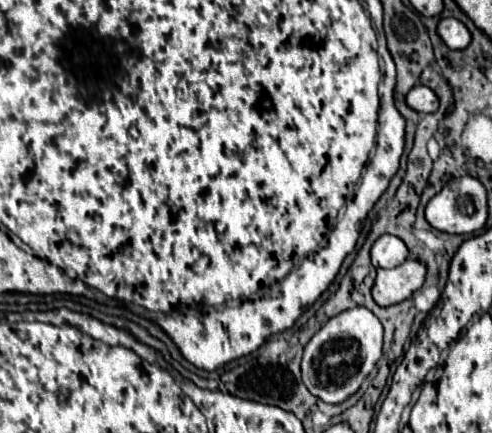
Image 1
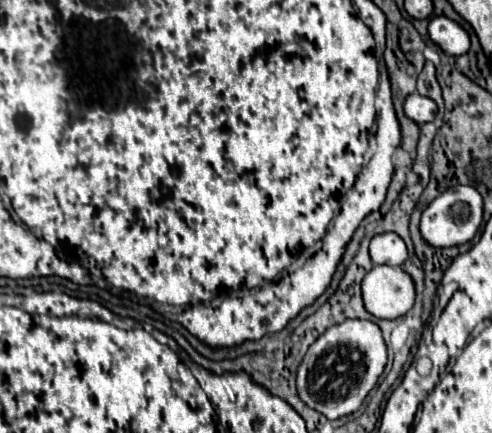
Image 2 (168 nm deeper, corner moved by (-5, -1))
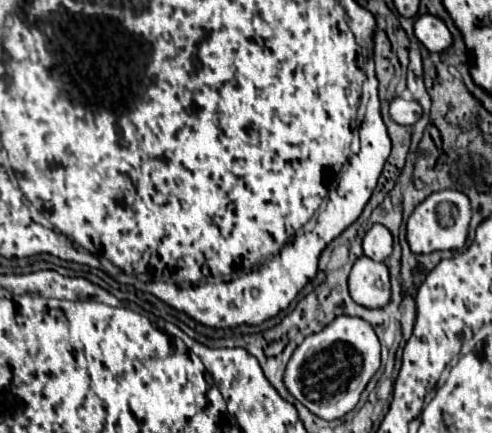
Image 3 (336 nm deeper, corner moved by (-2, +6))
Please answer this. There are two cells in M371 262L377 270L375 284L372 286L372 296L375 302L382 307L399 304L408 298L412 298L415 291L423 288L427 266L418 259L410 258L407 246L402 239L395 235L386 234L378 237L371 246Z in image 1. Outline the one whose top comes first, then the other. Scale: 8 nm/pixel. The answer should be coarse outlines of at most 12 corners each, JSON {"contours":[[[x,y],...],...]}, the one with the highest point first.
{"contours":[[[395,235],[378,237],[371,246],[376,269],[397,267],[410,258]],[[407,258],[376,270],[372,296],[382,307],[423,288],[426,265]]]}

